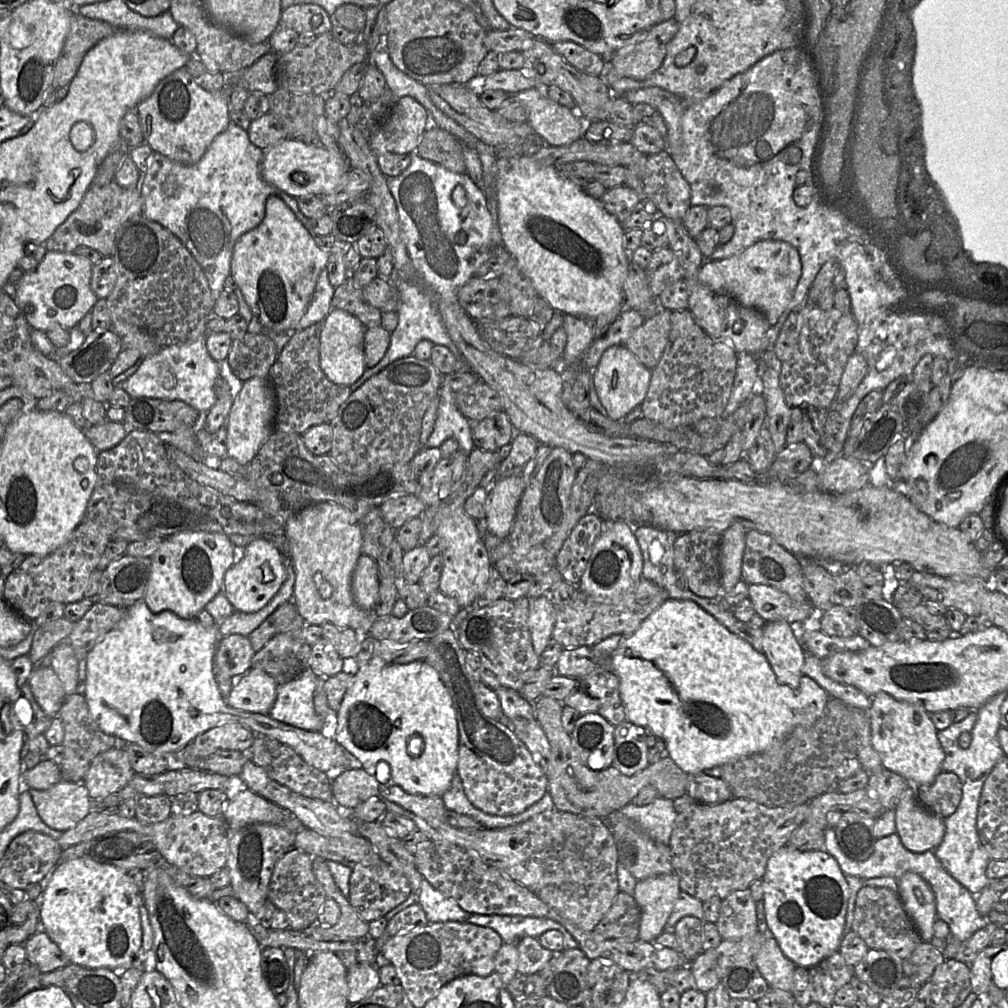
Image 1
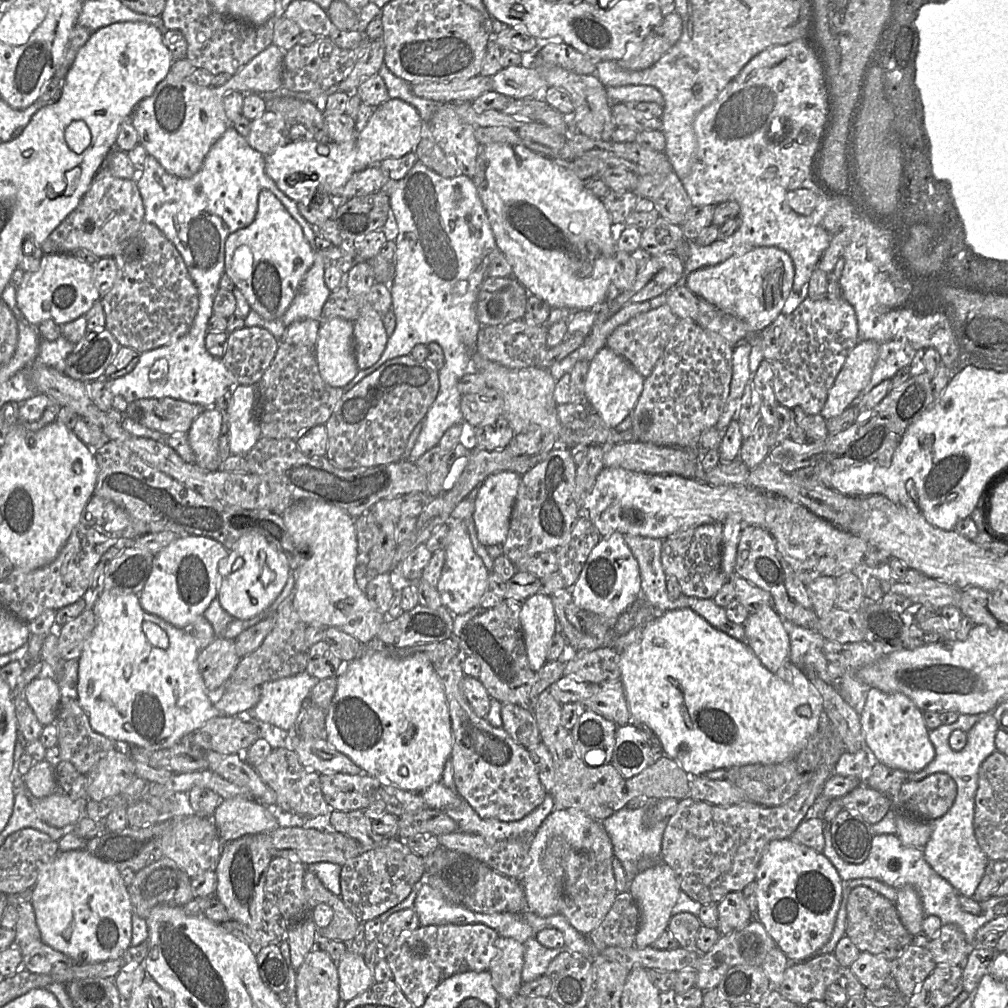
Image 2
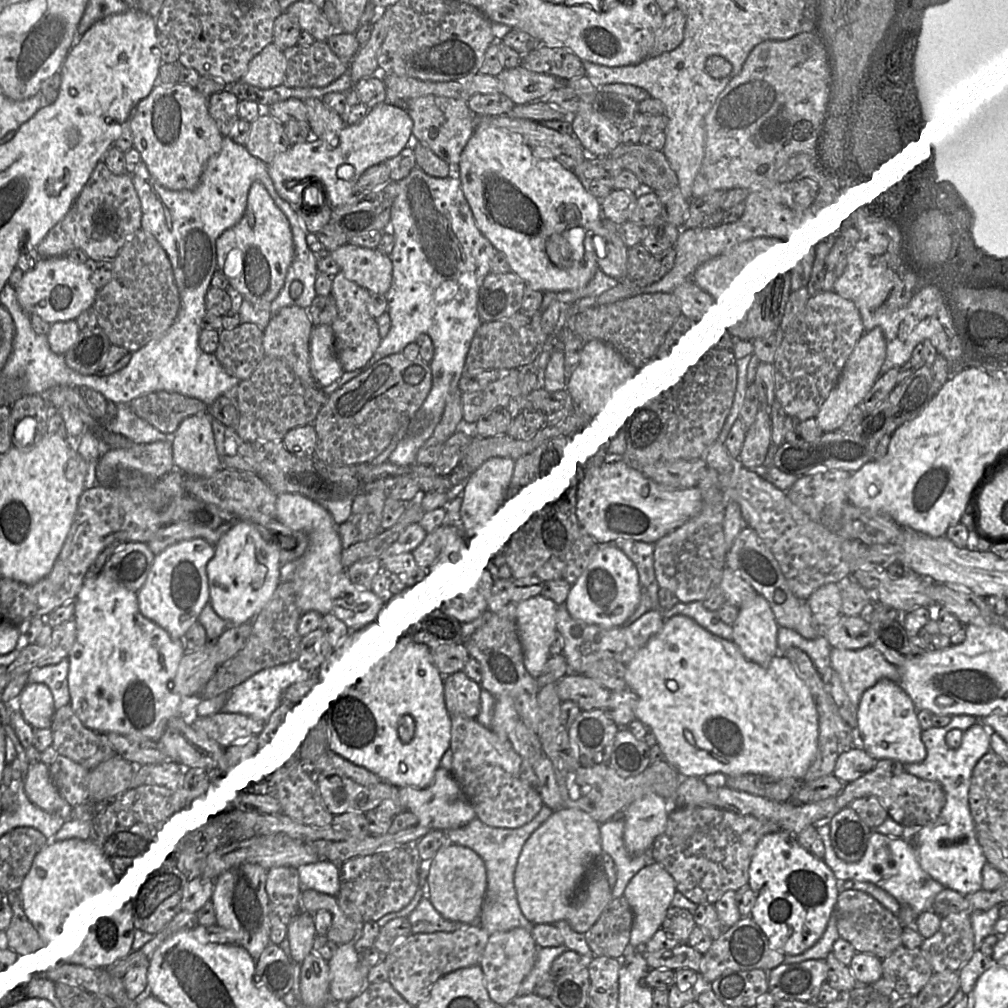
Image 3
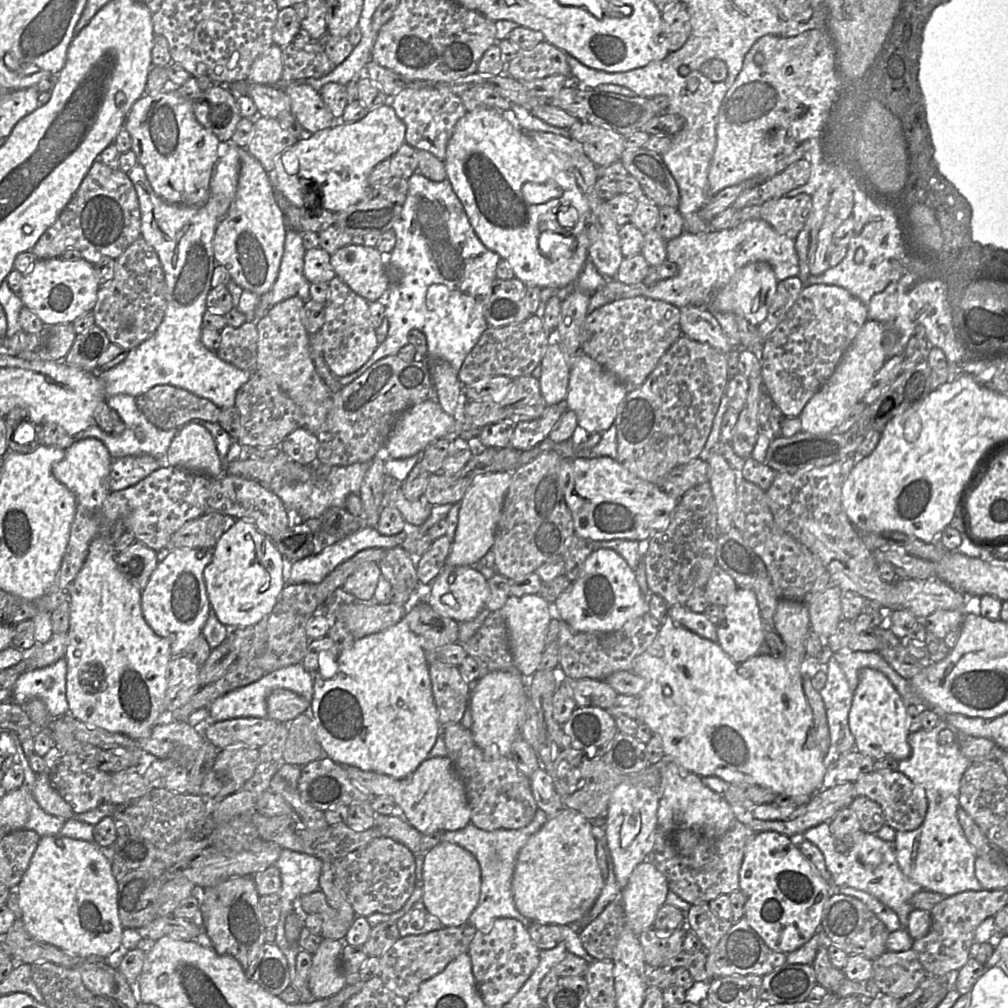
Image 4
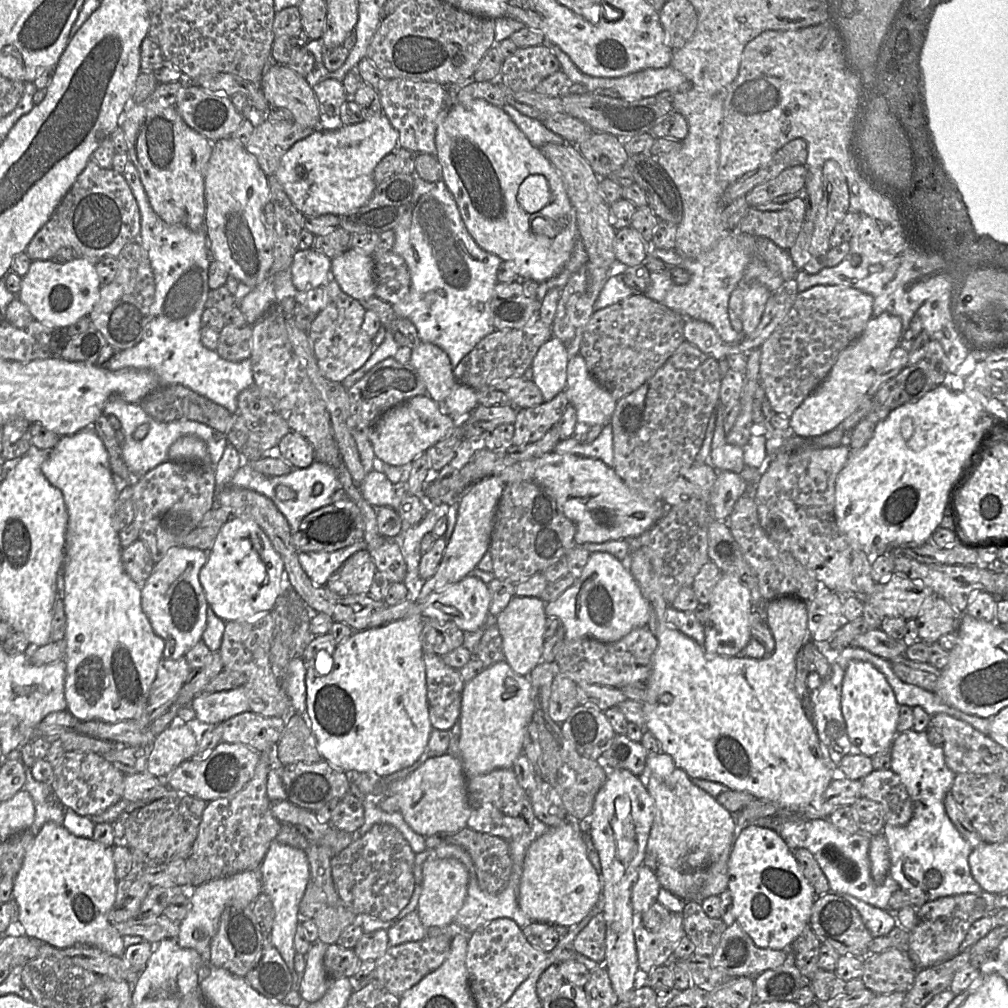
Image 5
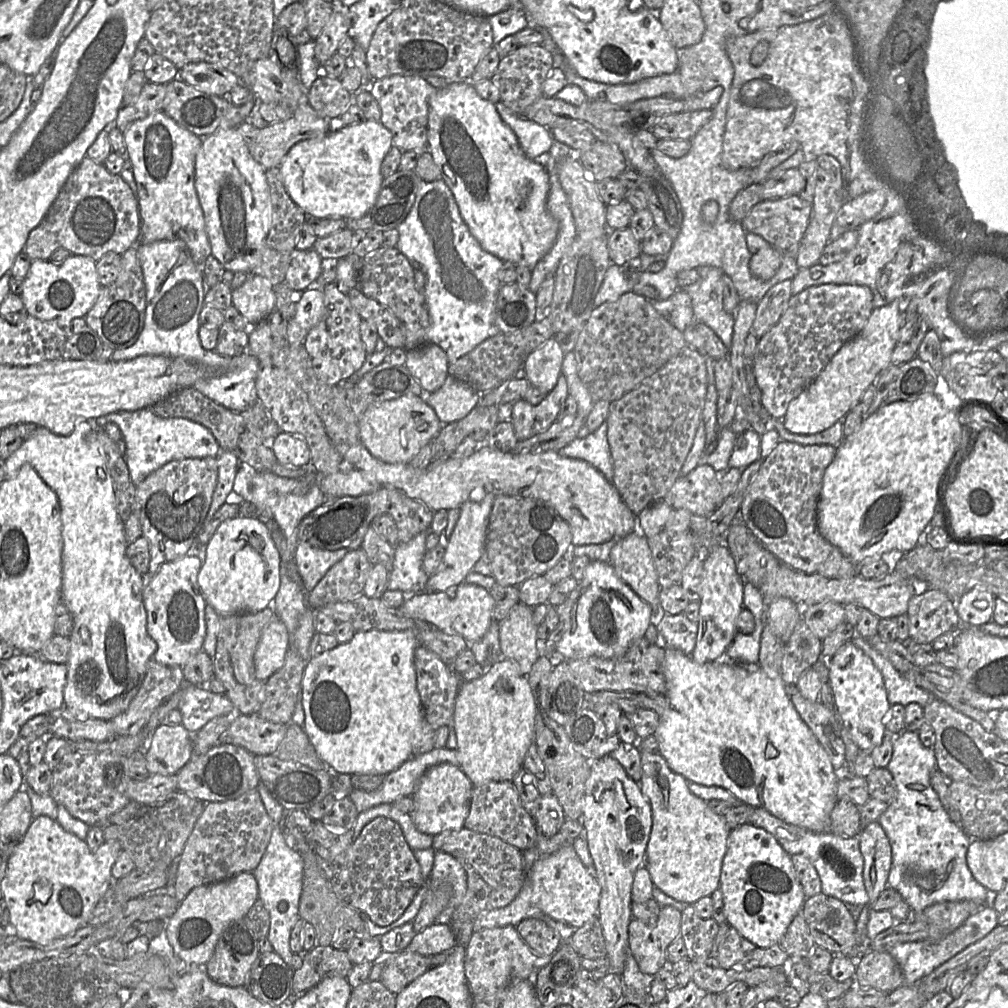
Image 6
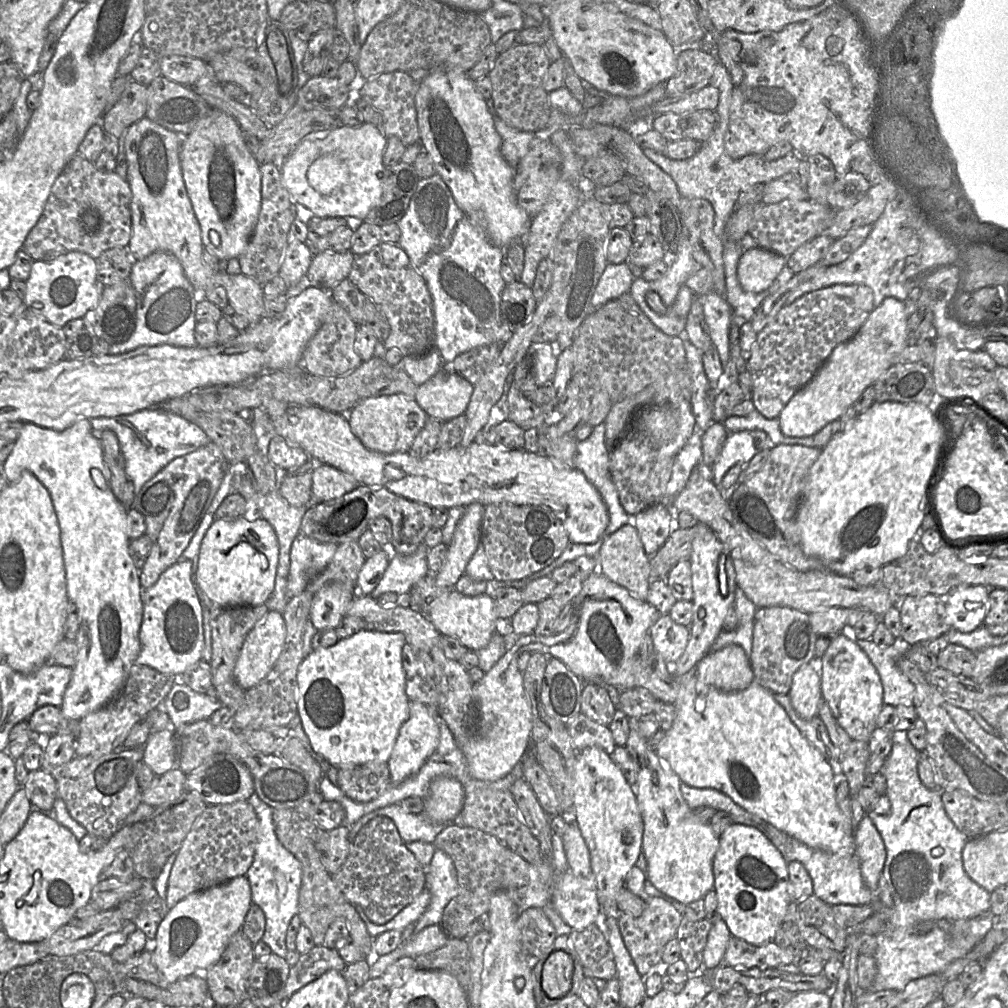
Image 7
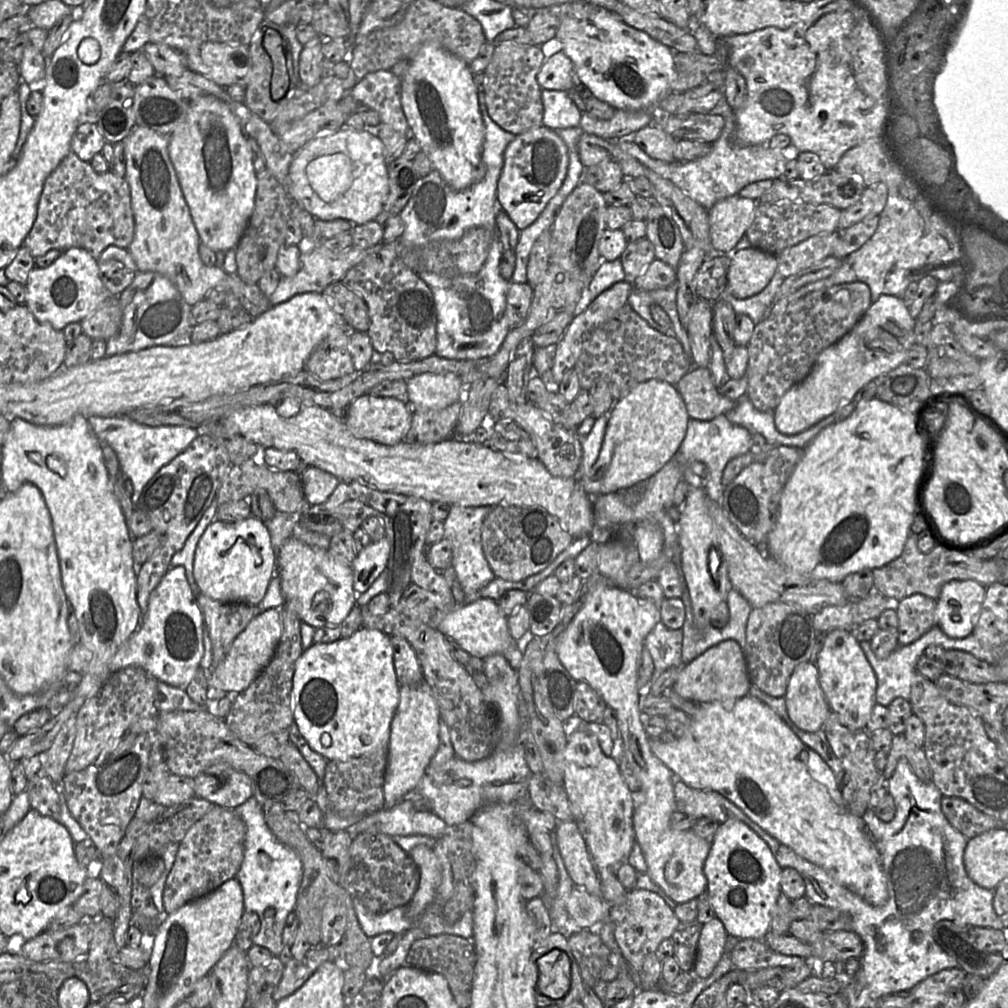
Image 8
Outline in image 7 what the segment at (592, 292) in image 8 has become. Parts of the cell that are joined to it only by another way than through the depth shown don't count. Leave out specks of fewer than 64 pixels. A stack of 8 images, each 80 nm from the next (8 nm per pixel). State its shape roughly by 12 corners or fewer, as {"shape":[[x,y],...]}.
{"shape":[[627,262],[608,263],[592,296],[599,308],[628,293]]}

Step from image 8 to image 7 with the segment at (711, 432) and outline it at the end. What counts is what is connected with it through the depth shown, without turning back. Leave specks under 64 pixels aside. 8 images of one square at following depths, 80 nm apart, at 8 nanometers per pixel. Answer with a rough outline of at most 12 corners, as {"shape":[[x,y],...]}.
{"shape":[[749,431],[729,432],[710,468],[719,487],[732,466],[746,465],[757,451]]}

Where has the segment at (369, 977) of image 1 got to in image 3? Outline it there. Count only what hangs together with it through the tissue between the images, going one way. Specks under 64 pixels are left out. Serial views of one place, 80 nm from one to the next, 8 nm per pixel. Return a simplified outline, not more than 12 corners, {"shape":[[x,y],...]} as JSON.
{"shape":[[352,943],[328,965],[332,999],[349,1002],[369,985]]}

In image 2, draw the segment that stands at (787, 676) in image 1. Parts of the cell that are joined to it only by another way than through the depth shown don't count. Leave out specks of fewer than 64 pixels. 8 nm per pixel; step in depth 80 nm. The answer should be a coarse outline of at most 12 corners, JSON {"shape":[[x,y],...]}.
{"shape":[[772,606],[742,624],[746,644],[776,673],[788,661],[790,639]]}

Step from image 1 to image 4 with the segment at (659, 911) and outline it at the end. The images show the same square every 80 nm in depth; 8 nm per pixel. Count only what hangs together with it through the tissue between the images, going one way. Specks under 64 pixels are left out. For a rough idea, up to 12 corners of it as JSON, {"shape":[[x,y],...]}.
{"shape":[[644,860],[620,891],[635,935],[653,928],[668,892],[664,875]]}

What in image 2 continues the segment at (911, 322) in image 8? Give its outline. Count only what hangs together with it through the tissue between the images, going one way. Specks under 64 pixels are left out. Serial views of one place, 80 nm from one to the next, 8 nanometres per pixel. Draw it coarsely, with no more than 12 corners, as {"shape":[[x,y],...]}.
{"shape":[[873,340],[847,355],[820,412],[842,414],[871,379]]}

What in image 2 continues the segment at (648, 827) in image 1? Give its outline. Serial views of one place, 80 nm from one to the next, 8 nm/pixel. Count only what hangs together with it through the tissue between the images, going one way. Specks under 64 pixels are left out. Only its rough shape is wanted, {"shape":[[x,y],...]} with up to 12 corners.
{"shape":[[655,801],[602,821],[628,888],[641,859],[661,860],[668,820],[648,821]]}

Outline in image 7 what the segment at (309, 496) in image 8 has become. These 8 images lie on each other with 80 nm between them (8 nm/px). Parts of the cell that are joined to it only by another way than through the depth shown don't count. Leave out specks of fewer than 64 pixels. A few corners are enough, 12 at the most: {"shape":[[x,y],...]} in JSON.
{"shape":[[320,464],[312,471],[312,500],[326,502],[360,484]]}

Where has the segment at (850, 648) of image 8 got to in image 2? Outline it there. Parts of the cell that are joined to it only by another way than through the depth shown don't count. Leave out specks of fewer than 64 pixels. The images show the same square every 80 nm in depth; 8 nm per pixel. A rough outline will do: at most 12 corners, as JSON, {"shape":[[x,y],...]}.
{"shape":[[871,688],[860,711],[869,756],[911,773],[935,757],[923,711]]}

